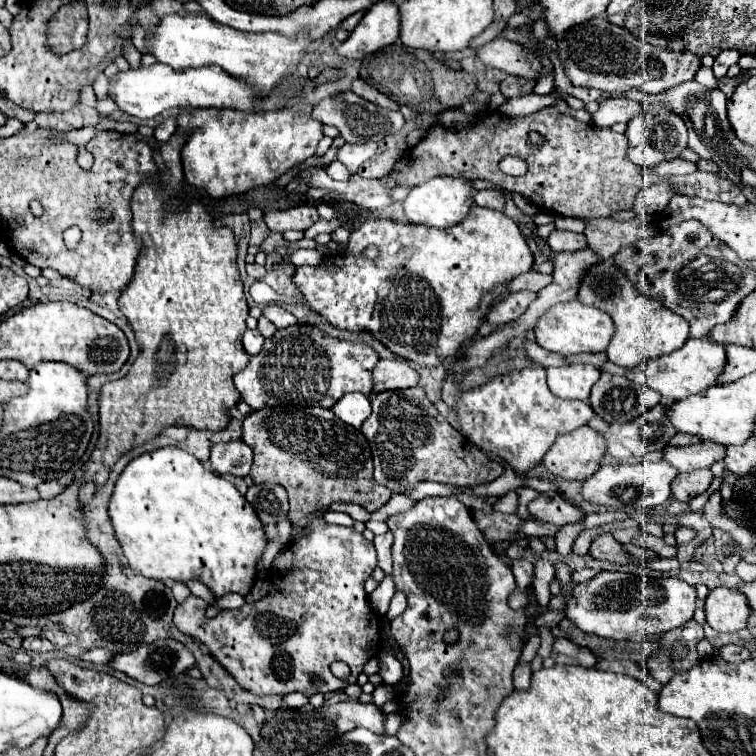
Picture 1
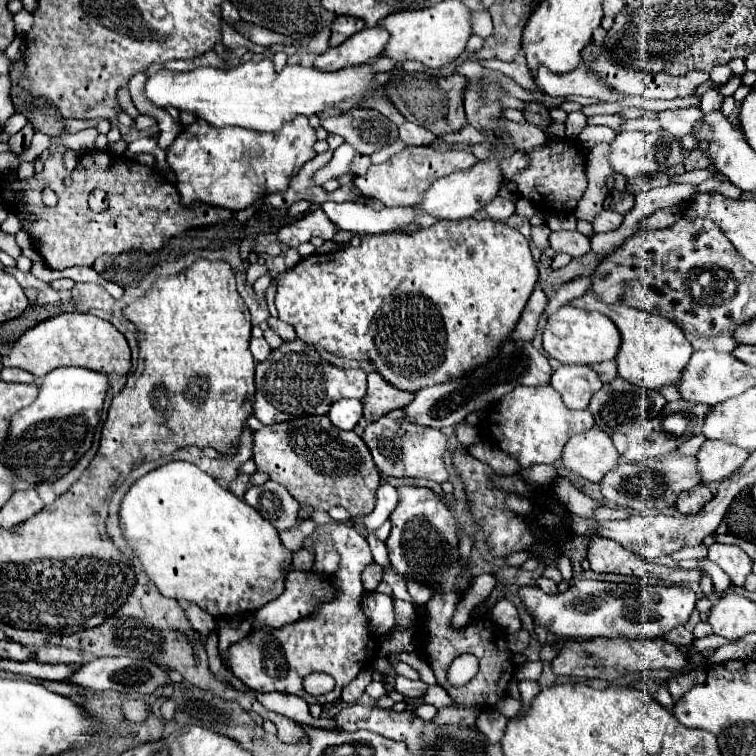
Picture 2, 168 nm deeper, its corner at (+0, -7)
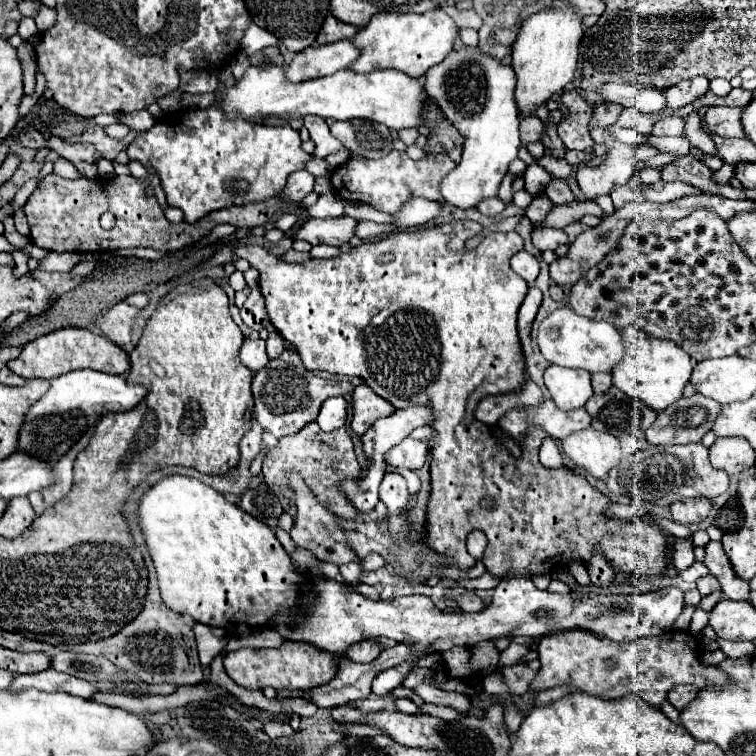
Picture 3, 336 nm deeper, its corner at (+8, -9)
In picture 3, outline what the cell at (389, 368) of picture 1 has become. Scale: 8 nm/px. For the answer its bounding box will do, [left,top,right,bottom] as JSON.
[351,384,395,434]

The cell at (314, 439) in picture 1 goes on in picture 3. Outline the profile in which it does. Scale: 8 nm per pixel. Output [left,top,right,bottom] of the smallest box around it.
[263,422,361,520]

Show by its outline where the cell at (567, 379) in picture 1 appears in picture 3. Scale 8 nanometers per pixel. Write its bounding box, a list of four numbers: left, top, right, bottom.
[545,366,593,410]

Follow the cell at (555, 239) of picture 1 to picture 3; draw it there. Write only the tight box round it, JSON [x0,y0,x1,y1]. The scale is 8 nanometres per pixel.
[533,228,569,252]

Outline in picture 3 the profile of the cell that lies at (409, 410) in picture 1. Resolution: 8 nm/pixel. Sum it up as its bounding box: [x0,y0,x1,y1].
[385,436,429,470]

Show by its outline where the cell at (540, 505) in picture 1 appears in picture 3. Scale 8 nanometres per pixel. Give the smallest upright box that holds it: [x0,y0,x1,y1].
[671,536,695,572]

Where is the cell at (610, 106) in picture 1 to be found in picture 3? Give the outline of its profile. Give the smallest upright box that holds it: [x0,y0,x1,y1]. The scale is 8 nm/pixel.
[703,106,745,138]

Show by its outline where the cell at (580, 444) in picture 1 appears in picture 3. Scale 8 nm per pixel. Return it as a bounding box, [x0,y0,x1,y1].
[561,428,623,478]

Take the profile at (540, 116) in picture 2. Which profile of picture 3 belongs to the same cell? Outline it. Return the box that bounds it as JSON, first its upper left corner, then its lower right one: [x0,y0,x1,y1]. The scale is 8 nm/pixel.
[541,120,567,158]

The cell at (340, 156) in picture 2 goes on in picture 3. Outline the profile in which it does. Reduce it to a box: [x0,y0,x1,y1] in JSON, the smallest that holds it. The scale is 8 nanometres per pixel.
[281,170,315,202]

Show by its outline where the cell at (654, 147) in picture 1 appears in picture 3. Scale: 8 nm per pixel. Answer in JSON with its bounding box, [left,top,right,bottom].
[577,128,639,200]

